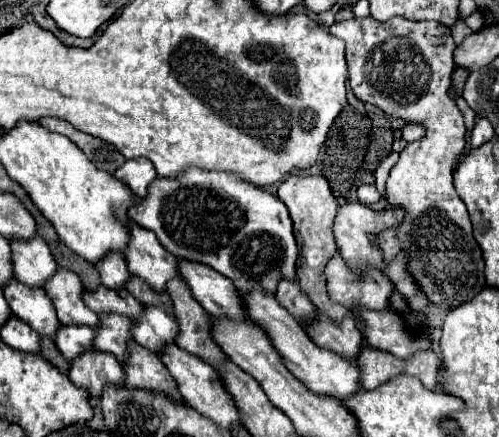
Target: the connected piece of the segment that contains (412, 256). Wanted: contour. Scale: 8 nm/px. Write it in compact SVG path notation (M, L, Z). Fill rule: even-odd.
M373 17L351 19L351 21L335 21L329 31L347 43L347 65L349 65L349 85L353 95L363 101L377 105L391 117L401 117L411 123L421 123L427 129L427 135L421 141L409 143L401 155L397 165L391 169L391 175L385 183L385 199L387 207L401 207L405 217L397 229L381 231L375 237L377 247L383 253L385 261L395 259L399 253L407 255L407 271L431 301L433 307L441 311L449 311L459 307L461 303L473 299L483 287L483 255L471 233L471 221L467 215L465 203L455 195L453 187L453 163L461 155L465 147L465 123L463 115L457 109L455 101L449 97L451 87L451 71L453 63L453 37L447 27L433 21L407 21L403 17L393 17L385 23L375 21Z

